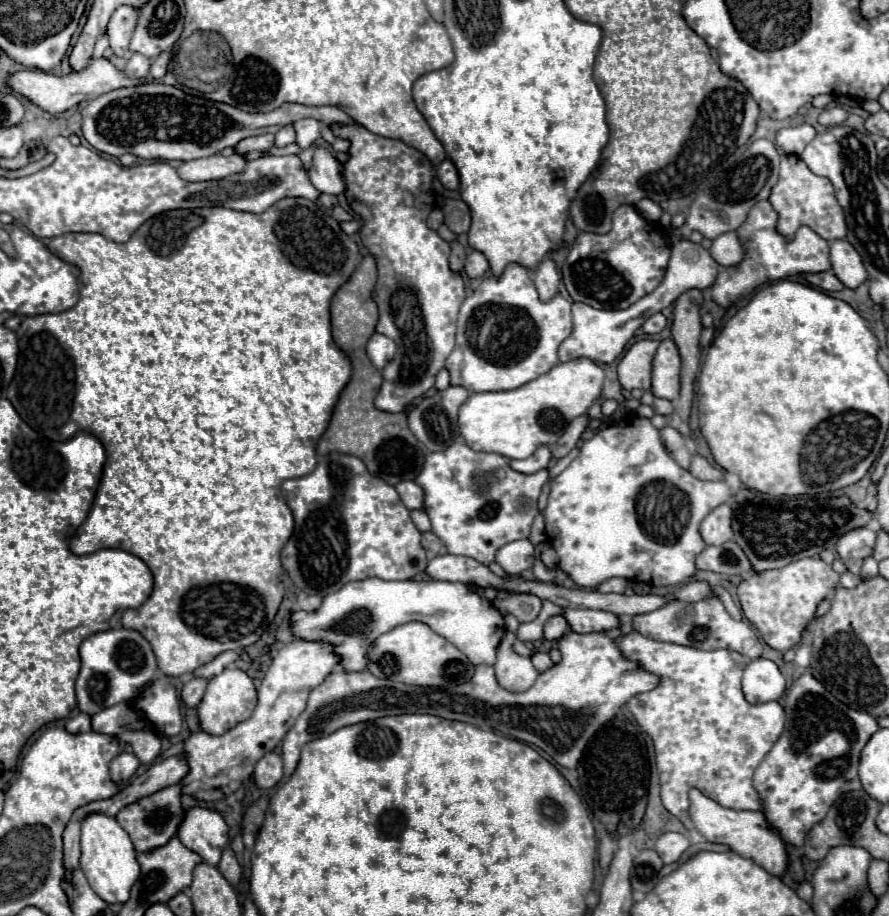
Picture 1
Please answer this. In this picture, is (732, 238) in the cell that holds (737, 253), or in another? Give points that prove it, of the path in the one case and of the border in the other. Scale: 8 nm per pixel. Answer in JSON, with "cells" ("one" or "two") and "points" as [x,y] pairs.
{"cells":"one","points":[[734,246]]}

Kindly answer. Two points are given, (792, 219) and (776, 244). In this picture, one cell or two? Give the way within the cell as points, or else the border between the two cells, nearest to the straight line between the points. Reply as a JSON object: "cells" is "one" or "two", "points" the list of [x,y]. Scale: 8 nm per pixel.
{"cells":"two","points":[[769,200],[779,215],[777,230],[784,237],[792,240],[800,227],[808,226],[818,233],[822,239],[829,242]]}

